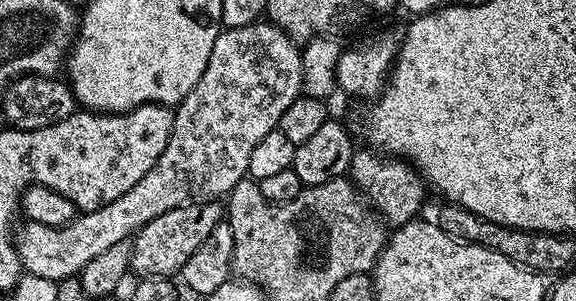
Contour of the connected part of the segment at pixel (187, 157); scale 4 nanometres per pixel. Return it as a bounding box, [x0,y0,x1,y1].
[17,19,303,283]

